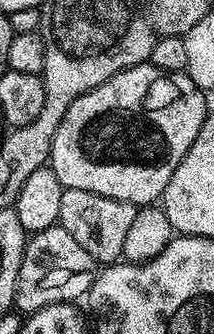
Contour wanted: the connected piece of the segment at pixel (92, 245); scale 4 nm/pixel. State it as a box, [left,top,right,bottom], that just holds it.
[58,188,138,266]

